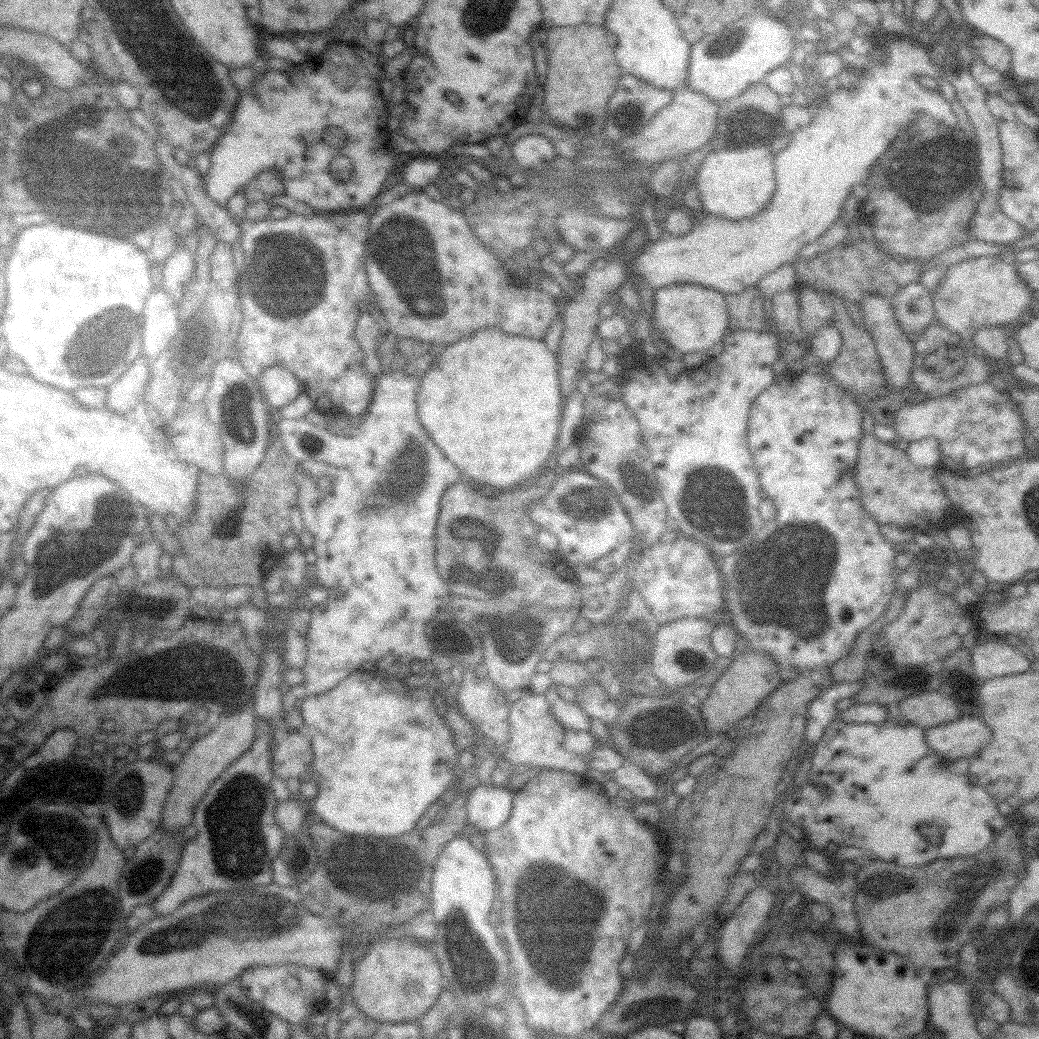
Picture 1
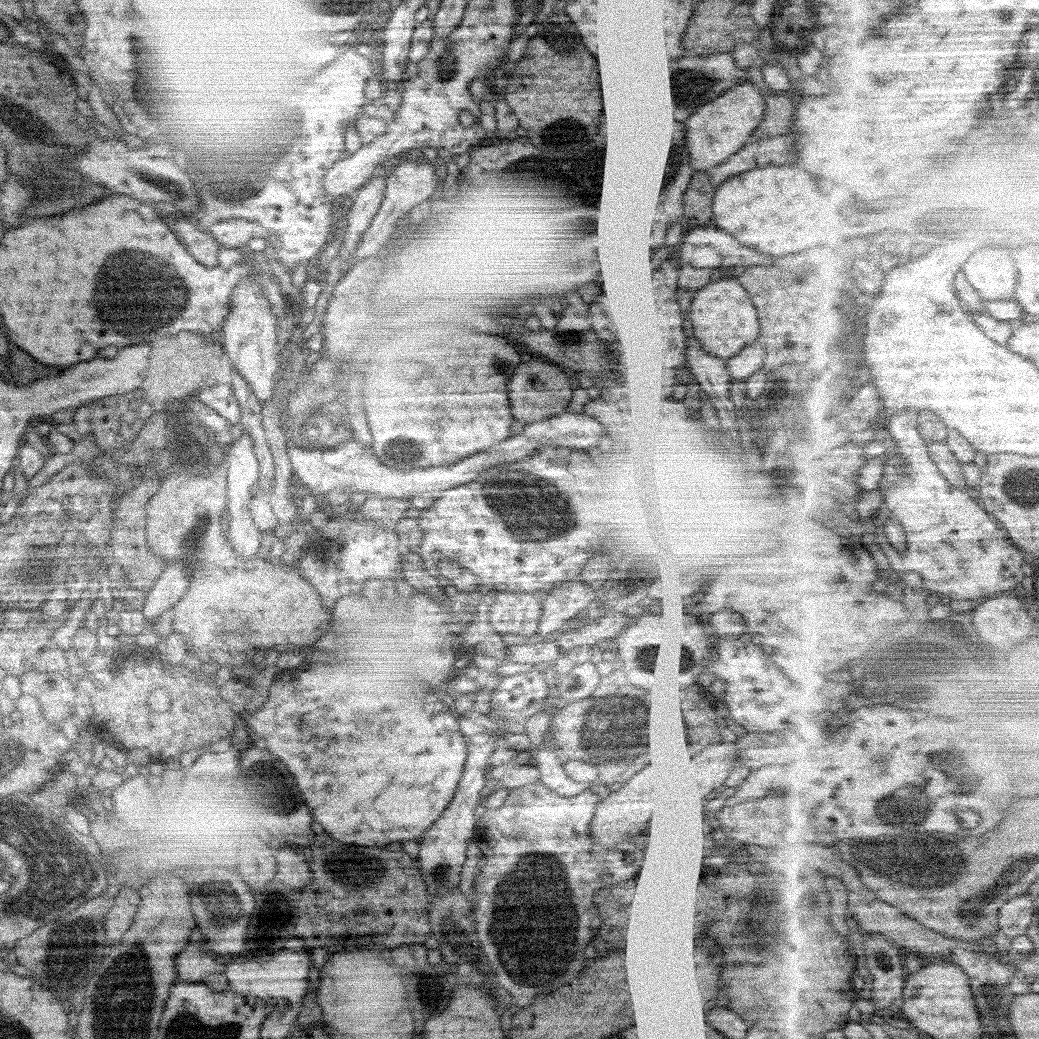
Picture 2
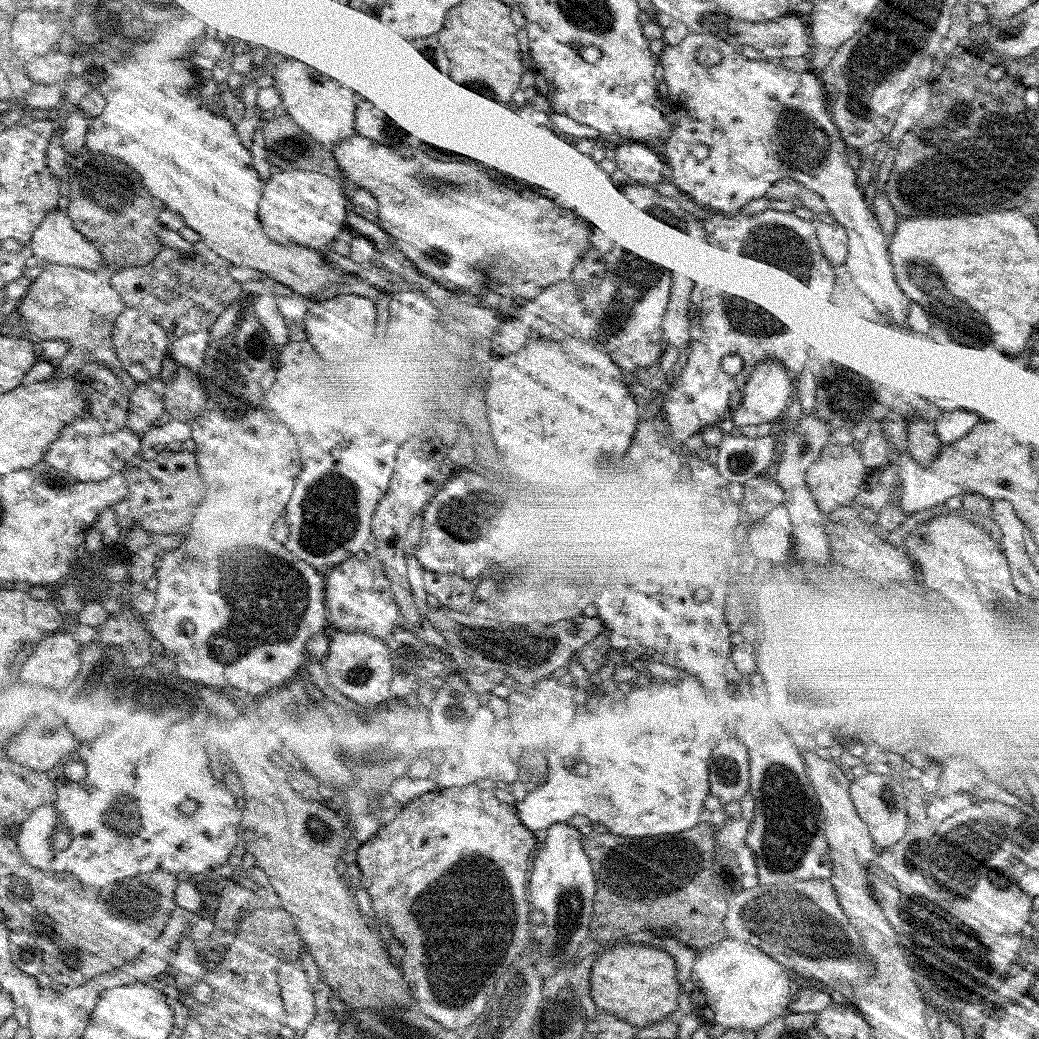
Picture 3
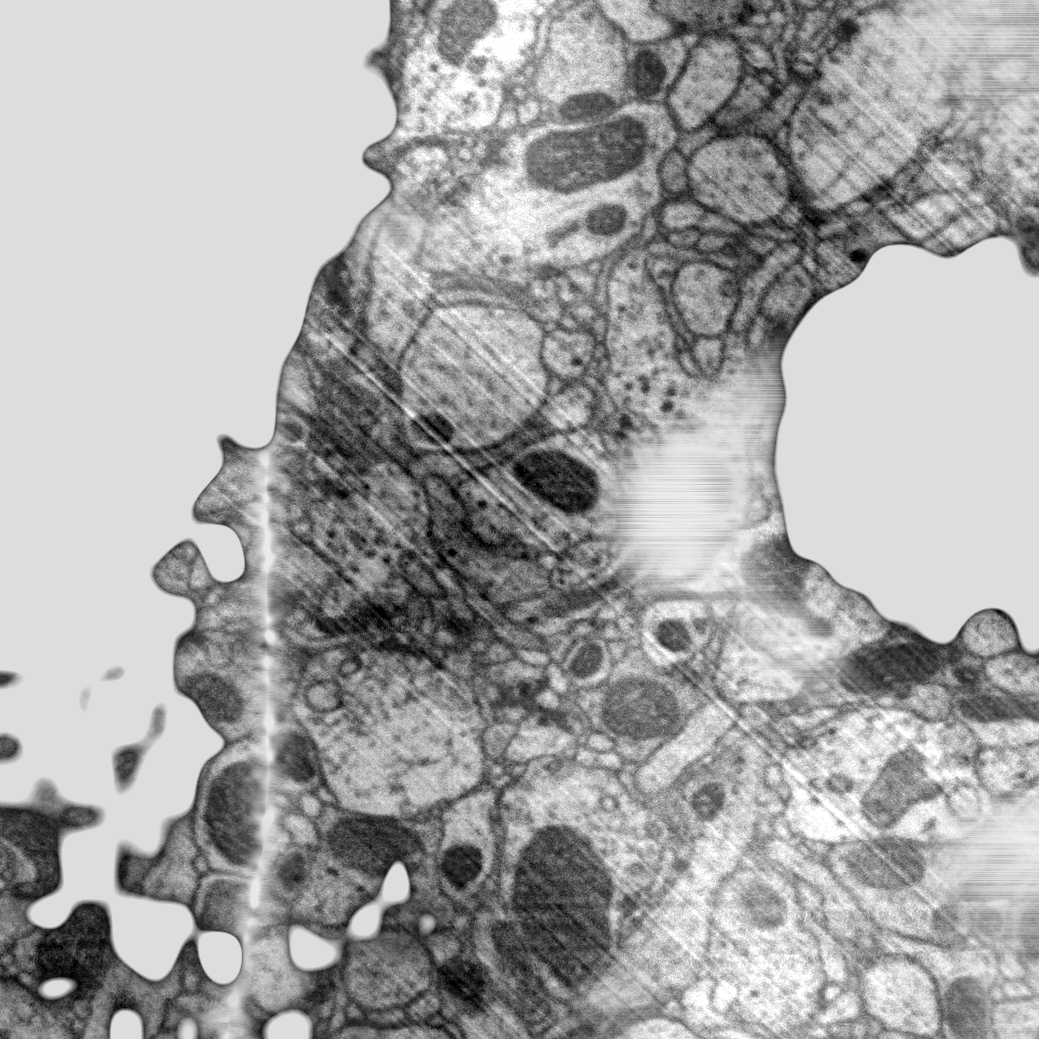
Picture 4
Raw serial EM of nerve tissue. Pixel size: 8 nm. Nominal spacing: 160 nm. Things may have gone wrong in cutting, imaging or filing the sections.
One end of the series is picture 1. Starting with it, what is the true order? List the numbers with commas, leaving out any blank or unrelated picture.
1, 3, 4, 2

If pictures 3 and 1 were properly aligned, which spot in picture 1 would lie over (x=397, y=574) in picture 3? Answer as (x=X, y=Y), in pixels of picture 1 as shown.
(x=642, y=554)

